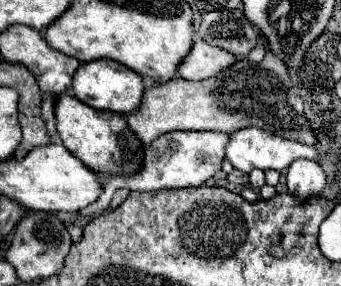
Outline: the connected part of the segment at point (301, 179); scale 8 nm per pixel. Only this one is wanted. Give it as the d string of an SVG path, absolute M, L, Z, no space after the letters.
M297 159L291 163L289 173L287 173L287 189L299 201L321 197L325 189L325 173L315 161Z

